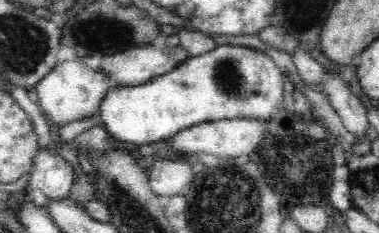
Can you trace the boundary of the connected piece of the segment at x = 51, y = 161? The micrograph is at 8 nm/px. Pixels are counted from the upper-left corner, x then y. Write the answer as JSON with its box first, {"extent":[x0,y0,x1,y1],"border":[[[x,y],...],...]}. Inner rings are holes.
{"extent":[27,149,74,200],"border":[[[39,149],[34,155],[27,185],[41,191],[47,200],[69,198],[74,181],[73,168],[54,151]]]}

